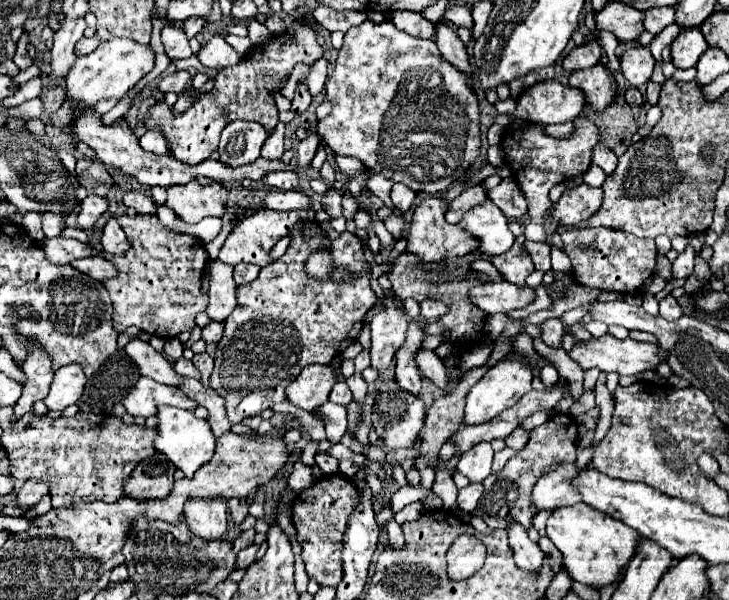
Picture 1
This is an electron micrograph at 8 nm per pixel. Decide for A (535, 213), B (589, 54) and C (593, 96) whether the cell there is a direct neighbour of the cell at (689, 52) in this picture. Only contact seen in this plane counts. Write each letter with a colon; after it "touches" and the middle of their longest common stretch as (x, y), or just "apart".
A: apart
B: apart
C: apart

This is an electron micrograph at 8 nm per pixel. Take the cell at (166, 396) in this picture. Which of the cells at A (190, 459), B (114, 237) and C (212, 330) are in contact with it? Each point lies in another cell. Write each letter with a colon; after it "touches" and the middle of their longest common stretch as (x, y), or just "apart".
A: touches (172, 406)
B: apart
C: apart

